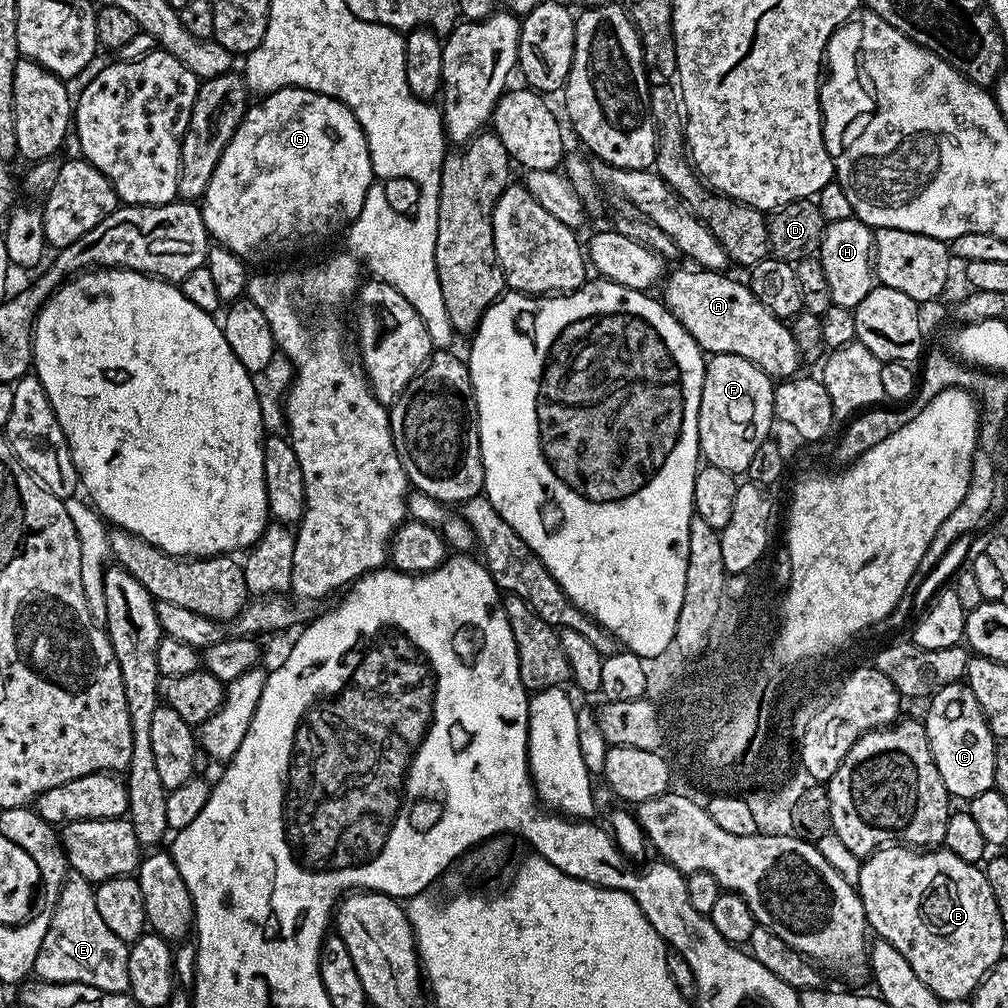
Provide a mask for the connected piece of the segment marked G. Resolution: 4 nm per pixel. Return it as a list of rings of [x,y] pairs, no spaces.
[[[279,88],[277,92],[267,93],[261,100],[264,100],[261,104],[253,103],[247,109],[238,130],[234,130],[234,138],[230,138],[226,150],[222,150],[222,158],[218,158],[218,166],[214,166],[214,178],[210,178],[210,186],[206,186],[206,194],[202,201],[204,225],[209,237],[215,243],[226,246],[234,254],[238,254],[245,262],[260,260],[268,251],[272,251],[276,256],[284,256],[287,252],[294,251],[296,247],[308,248],[319,240],[330,239],[339,228],[347,229],[352,221],[359,217],[363,203],[366,202],[367,190],[374,184],[370,150],[364,131],[352,111],[343,102],[305,88]]]

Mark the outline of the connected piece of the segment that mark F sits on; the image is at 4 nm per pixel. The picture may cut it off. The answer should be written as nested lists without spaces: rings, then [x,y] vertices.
[[[712,354],[704,365],[704,381],[702,382],[702,402],[698,410],[698,438],[700,454],[707,463],[718,466],[718,470],[726,470],[733,474],[747,473],[758,446],[769,439],[768,432],[774,425],[774,380],[762,369],[754,366],[746,358],[738,358],[738,354]]]

